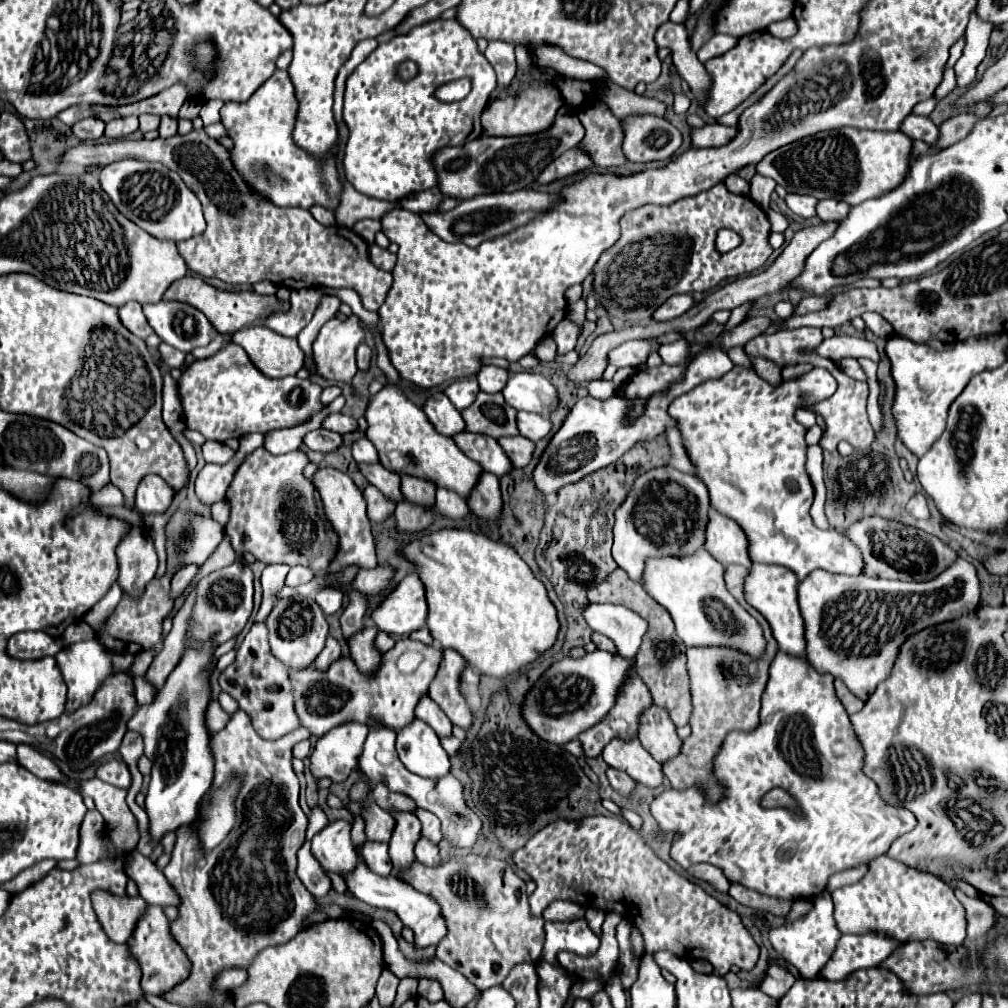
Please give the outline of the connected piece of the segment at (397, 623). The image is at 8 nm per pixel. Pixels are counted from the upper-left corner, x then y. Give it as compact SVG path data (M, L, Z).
M419 573L407 575L371 617L379 631L389 635L409 635L425 627L427 597Z

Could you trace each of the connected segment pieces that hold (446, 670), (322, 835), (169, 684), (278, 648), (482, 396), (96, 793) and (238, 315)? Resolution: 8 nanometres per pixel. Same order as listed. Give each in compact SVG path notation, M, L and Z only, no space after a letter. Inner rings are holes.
M443 649L443 663L429 687L429 697L445 711L445 715L451 719L453 725L461 729L469 729L475 721L459 685L461 685L461 673L465 669L467 661L451 649Z
M333 821L311 839L311 851L325 871L339 877L355 871L359 857L351 845L351 823Z
M213 637L207 641L193 641L191 647L185 647L181 661L177 667L171 671L167 677L165 685L157 691L155 699L147 705L139 705L137 713L133 719L127 723L131 731L139 731L145 743L145 757L153 763L151 771L151 783L149 783L149 793L145 799L145 809L149 815L149 831L153 839L161 839L167 831L175 831L181 825L191 823L197 813L199 813L199 803L207 789L213 783L213 767L215 767L215 757L211 751L211 733L205 723L205 711L207 705L211 703L211 659L215 655L215 649L219 645L215 643Z
M311 597L279 599L267 617L267 627L269 627L271 651L291 669L301 669L301 667L311 665L315 657L319 655L319 651L323 649L323 643L327 639L325 613Z
M479 393L475 403L461 413L465 429L489 437L517 437L517 411L505 403L501 393Z
M95 777L79 781L77 791L83 797L93 797L97 811L101 813L105 823L109 823L113 829L115 843L133 851L139 841L139 831L137 831L137 821L125 803L127 793Z
M183 277L177 279L175 283L171 283L171 287L165 291L163 295L165 301L181 301L187 305L197 307L199 311L205 313L205 317L211 321L211 325L219 331L219 333L235 333L247 325L255 325L259 323L263 317L275 313L275 311L287 311L289 305L279 303L273 295L271 297L263 297L257 295L253 291L243 291L243 293L227 293L227 291L219 291L211 285L207 285L201 277Z

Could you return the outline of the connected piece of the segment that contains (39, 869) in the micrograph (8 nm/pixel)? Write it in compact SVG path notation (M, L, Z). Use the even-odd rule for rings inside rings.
M43 861L43 863L35 863L35 867L27 867L27 869L23 869L11 883L3 883L1 887L3 889L7 889L9 893L19 893L19 891L23 891L23 889L27 889L29 885L33 885L33 883L37 883L37 881L41 881L51 869L55 867L55 861Z

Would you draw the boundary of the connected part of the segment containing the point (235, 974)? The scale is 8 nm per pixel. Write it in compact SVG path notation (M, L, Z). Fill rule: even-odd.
M231 969L231 971L219 973L213 982L213 987L228 991L243 985L246 980L247 971L243 971L243 969Z

